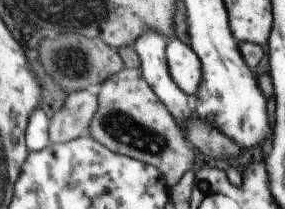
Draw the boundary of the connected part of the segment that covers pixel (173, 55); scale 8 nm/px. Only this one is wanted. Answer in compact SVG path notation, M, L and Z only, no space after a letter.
M173 38L164 48L164 57L174 85L190 99L193 98L201 78L201 63L197 55L189 48L189 45Z

